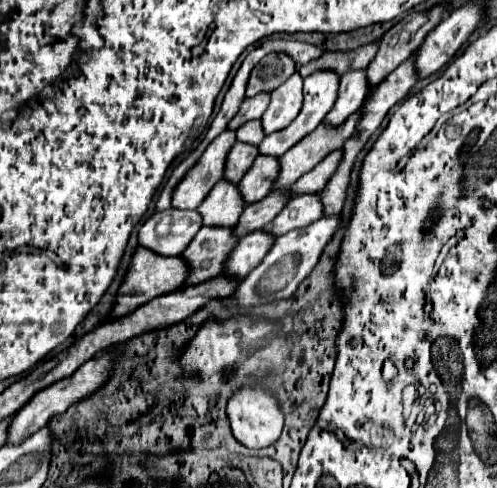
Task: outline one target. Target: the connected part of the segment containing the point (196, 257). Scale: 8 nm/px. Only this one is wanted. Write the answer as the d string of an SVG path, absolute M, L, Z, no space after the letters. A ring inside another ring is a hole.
M203 226L203 230L197 232L193 242L181 254L191 266L191 278L185 282L185 286L199 284L217 274L223 274L223 266L237 244L239 236L235 234L235 228Z

